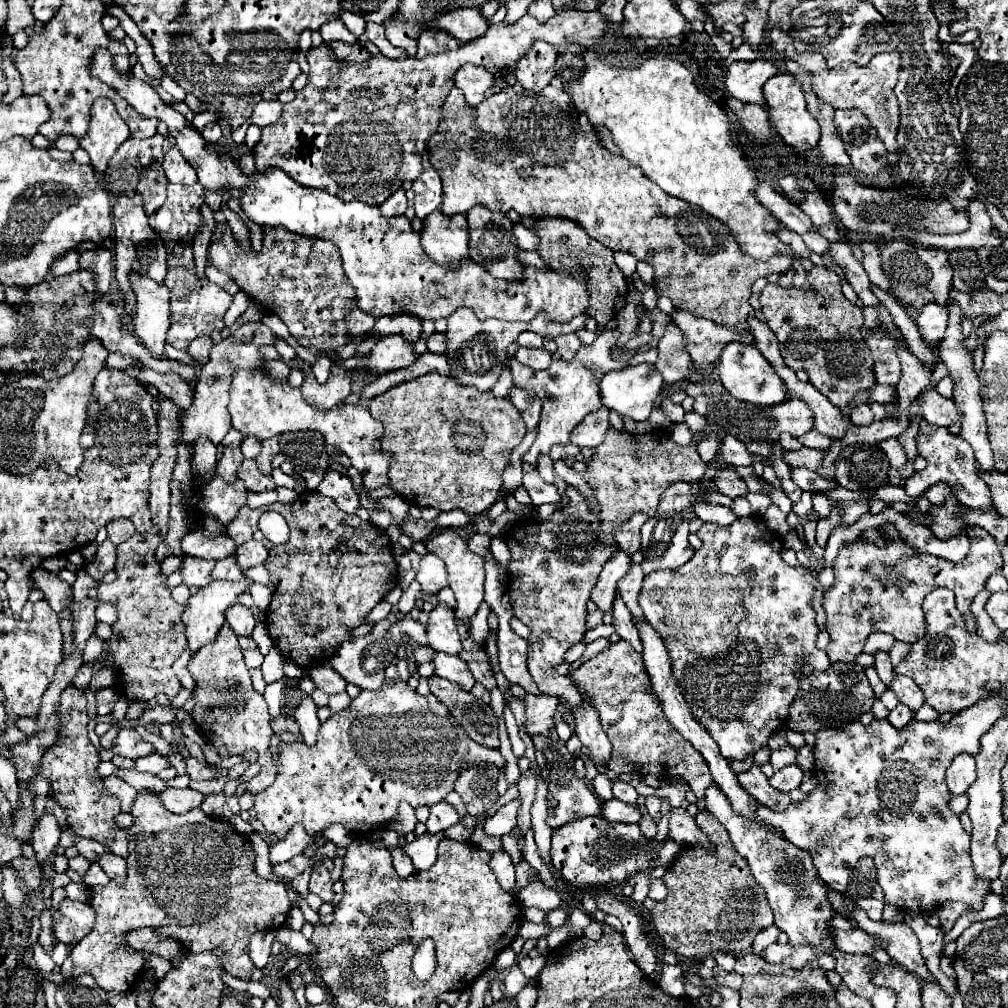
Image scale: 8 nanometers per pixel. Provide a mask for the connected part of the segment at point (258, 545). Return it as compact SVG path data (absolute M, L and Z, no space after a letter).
M248 540L244 542L238 550L236 550L236 556L238 556L238 564L242 570L248 570L252 566L258 566L258 564L266 564L268 560L268 550L262 542L258 540Z

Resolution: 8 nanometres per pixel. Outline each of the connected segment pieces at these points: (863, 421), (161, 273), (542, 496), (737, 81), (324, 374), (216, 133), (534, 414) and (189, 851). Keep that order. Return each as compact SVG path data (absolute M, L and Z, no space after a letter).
M860 404L860 406L856 406L856 408L852 410L850 420L852 420L856 426L868 426L868 424L874 422L874 414L870 412L868 404Z
M138 194L134 196L120 196L112 208L112 220L114 220L114 252L116 252L116 280L120 284L120 290L124 294L124 300L132 306L136 302L130 282L128 282L128 272L138 270L140 274L150 276L152 280L160 282L166 276L166 250L164 242L158 242L158 234L150 228L148 224L148 214L144 210L144 198Z
M522 464L522 468L524 468L524 484L522 486L528 490L534 506L542 506L542 504L548 504L548 502L560 504L560 494L558 494L554 484L544 482L534 466Z
M764 58L752 62L732 62L724 74L724 94L750 104L764 104L762 84L778 74L778 68Z
M320 356L320 358L316 360L316 364L312 366L312 372L314 372L318 384L326 384L326 380L328 380L330 374L332 374L330 370L332 370L332 360L326 358L326 356Z
M210 122L204 130L202 130L202 138L206 140L206 142L218 142L220 140L220 136L222 136L222 128L220 128L220 124L218 122Z
M514 388L510 394L510 402L514 404L514 408L520 412L520 416L526 422L528 430L534 430L538 426L538 418L540 418L540 400L534 392L526 392L526 390L518 390Z
M142 790L134 798L130 814L134 818L134 824L128 830L128 880L122 886L110 880L106 886L92 888L90 906L96 912L96 926L70 952L70 958L74 962L74 976L88 974L92 970L92 976L98 980L98 984L102 984L104 992L124 994L132 990L138 976L142 974L142 956L124 952L126 942L122 940L122 934L132 928L154 926L166 936L172 934L172 938L186 944L188 952L194 954L212 950L216 946L224 948L228 956L224 958L226 972L234 978L250 980L254 968L248 958L248 938L258 930L272 930L286 922L286 916L290 912L286 884L276 884L260 878L254 872L254 852L246 836L238 834L230 822L206 816L202 808L194 808L186 814L174 814L160 804L154 790Z

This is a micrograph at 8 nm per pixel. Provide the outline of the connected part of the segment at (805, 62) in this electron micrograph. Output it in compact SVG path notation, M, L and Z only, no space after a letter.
M774 28L770 32L772 44L770 48L780 54L782 58L788 58L796 62L800 68L804 68L810 78L812 78L812 92L822 100L824 104L830 104L834 110L856 110L864 114L870 124L876 128L878 138L884 142L888 152L898 152L896 146L896 128L898 128L898 100L894 96L894 86L898 82L898 68L900 68L900 54L898 52L888 52L888 54L878 54L870 60L868 66L856 66L856 64L840 64L834 68L826 66L824 56L818 52L796 52L792 46L792 36L782 32L780 28Z

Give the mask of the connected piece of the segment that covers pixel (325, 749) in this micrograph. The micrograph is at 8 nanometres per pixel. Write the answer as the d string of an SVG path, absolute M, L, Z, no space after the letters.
M394 664L388 666L380 690L360 690L348 708L332 714L322 724L322 736L318 736L314 746L304 744L300 726L290 716L272 718L272 730L274 734L290 732L298 738L290 744L280 742L280 772L270 788L256 794L254 802L256 818L280 840L292 830L294 824L302 824L310 836L326 830L330 824L342 824L352 834L366 834L366 830L386 826L394 818L398 802L408 802L410 806L432 806L442 800L448 792L452 792L460 768L478 762L490 762L498 768L506 764L498 750L476 744L460 728L460 724L454 722L446 704L442 704L436 696L420 696L418 692L410 690L406 682L398 678Z

